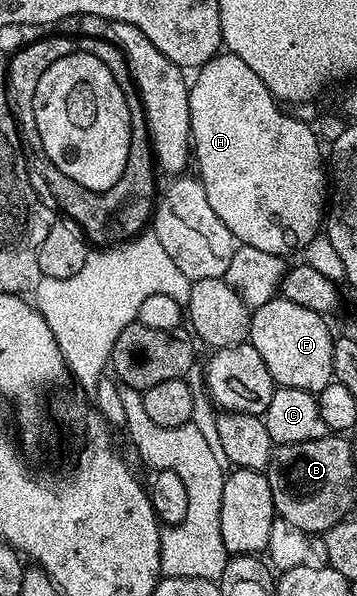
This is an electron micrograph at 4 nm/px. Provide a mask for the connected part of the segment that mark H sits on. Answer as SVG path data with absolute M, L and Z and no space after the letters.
M223 50L219 55L214 56L209 62L205 62L194 73L193 79L189 84L187 97L189 98L189 122L191 123L191 143L193 145L194 163L199 163L199 172L197 178L205 186L205 198L209 198L209 206L229 226L229 230L235 235L236 241L240 245L247 245L254 249L265 250L268 254L291 258L294 252L302 253L313 242L315 236L320 235L321 229L325 224L325 209L329 204L329 172L325 167L325 152L319 149L319 140L315 137L315 128L310 124L299 121L291 116L290 111L282 112L280 101L276 100L275 95L237 58L237 54Z

